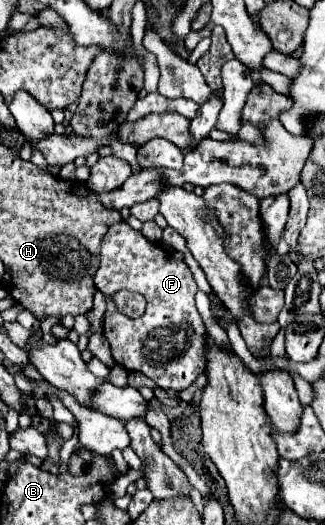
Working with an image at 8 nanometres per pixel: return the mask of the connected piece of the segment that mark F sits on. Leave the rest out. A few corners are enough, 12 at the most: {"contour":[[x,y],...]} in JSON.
{"contour":[[120,221],[96,287],[142,293],[104,313],[118,365],[182,391],[206,369],[208,331],[184,261]]}

